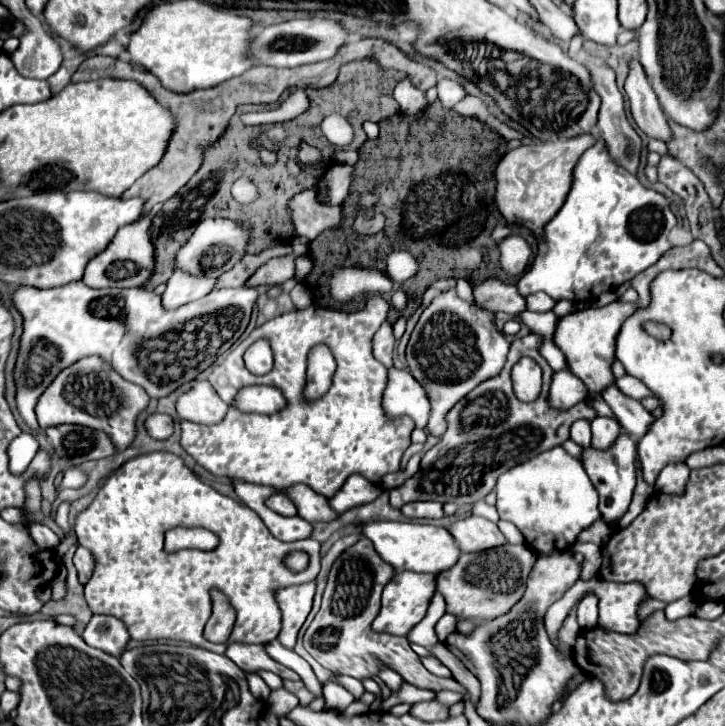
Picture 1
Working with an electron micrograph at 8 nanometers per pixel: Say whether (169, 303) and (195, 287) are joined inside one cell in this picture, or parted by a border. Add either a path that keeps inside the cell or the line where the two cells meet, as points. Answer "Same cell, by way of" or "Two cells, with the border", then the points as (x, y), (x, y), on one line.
Same cell, by way of (182, 293)

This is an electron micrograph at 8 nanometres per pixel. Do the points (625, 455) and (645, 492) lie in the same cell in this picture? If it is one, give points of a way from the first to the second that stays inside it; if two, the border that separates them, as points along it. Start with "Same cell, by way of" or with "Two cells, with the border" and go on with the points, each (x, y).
Two cells, with the border (614, 527), (615, 523), (618, 522), (618, 520), (621, 519), (621, 517), (628, 511), (637, 484), (638, 468)

